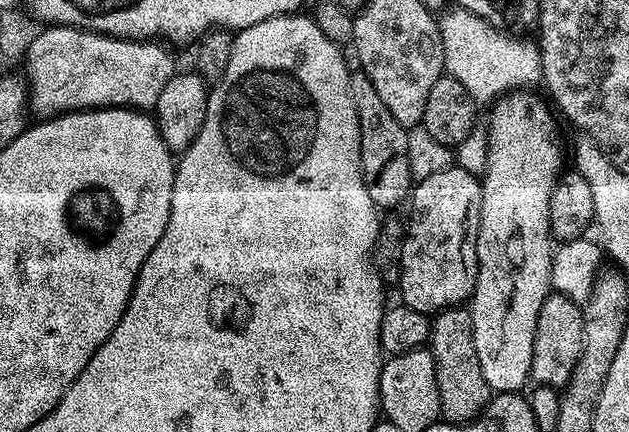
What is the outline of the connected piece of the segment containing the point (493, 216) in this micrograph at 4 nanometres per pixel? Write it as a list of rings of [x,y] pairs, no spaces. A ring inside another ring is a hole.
[[[510,92],[504,98],[498,98],[496,102],[492,103],[490,110],[493,111],[489,114],[489,130],[487,129],[489,151],[487,152],[485,169],[480,175],[481,215],[479,216],[479,232],[477,233],[477,279],[467,309],[471,316],[476,355],[479,356],[479,365],[483,370],[483,377],[493,392],[503,394],[524,391],[526,389],[525,381],[527,383],[530,381],[531,360],[535,348],[535,328],[539,320],[539,312],[543,308],[543,300],[547,300],[551,293],[549,281],[551,280],[551,264],[553,263],[555,242],[549,232],[549,200],[553,185],[557,183],[563,167],[561,167],[561,138],[557,135],[556,124],[553,123],[554,111],[548,105],[546,106],[533,95],[533,92]]]

